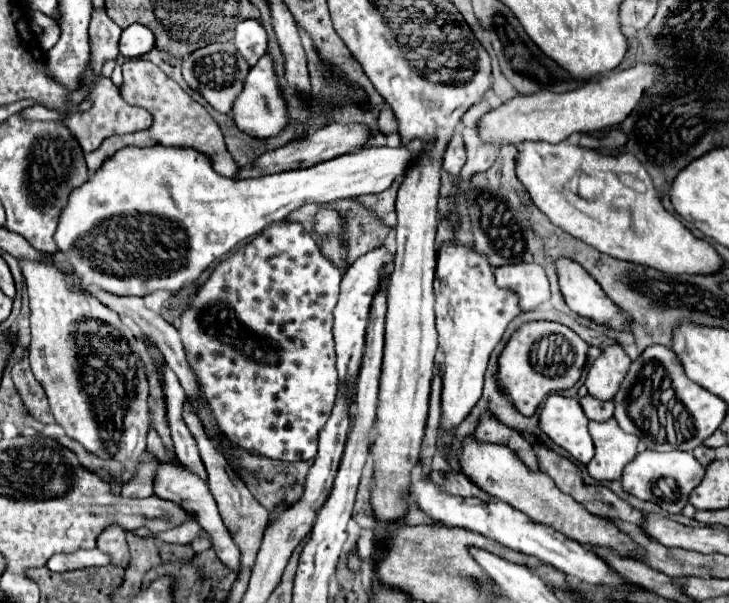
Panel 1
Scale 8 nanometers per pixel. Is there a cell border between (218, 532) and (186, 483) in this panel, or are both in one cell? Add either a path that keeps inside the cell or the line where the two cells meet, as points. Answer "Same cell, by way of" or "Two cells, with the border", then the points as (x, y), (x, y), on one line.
Same cell, by way of (194, 486)

